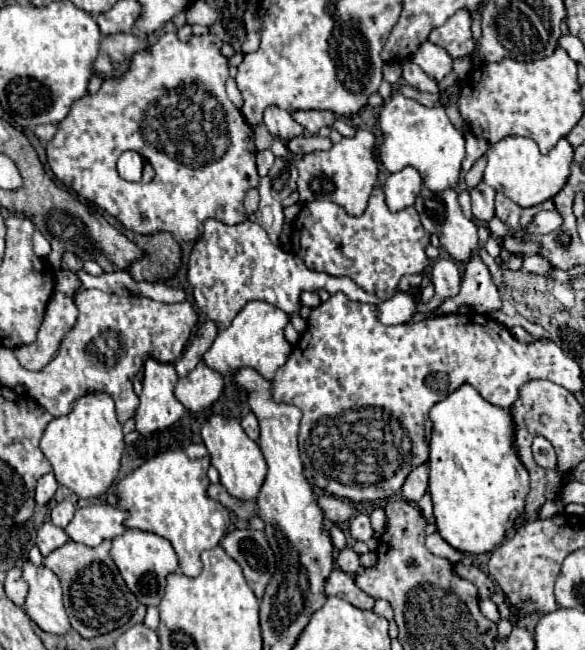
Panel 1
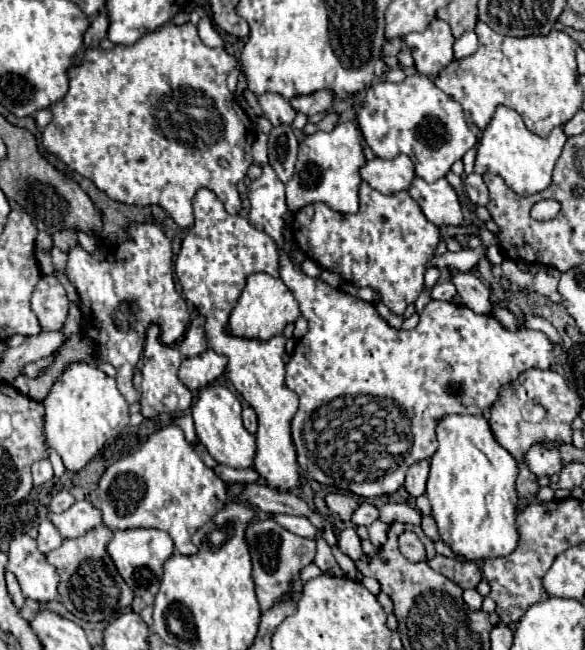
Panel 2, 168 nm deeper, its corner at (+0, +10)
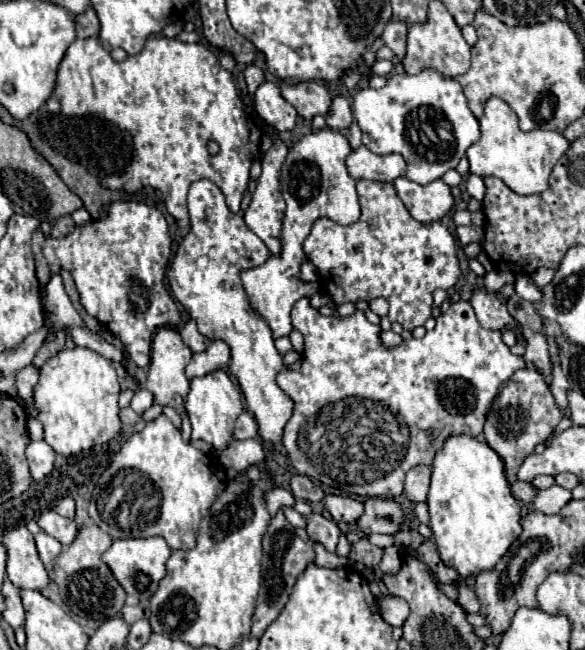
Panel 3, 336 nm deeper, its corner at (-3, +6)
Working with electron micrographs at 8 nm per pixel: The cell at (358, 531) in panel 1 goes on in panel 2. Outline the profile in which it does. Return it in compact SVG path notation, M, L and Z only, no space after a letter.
M363 502L363 504L355 510L355 514L353 514L351 520L353 520L355 526L371 526L377 518L379 518L377 506L373 506L373 504L369 504L369 502Z

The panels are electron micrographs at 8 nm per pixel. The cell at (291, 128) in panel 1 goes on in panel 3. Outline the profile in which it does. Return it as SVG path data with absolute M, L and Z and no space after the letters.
M264 82L254 96L256 114L272 124L278 132L288 132L296 124L296 110L280 96L280 86L276 82Z

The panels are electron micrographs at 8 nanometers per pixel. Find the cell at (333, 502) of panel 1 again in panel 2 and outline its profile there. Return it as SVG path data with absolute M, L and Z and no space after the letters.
M327 494L325 496L325 502L327 502L327 508L331 512L331 516L343 520L343 522L349 522L351 520L351 514L357 510L357 502L353 496L347 496L347 494Z

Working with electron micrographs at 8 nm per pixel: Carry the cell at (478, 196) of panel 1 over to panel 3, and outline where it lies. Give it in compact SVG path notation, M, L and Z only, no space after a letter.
M468 174L468 178L466 178L466 192L472 198L476 198L478 202L482 202L484 196L486 196L486 186L484 186L482 178L476 176L476 174Z

